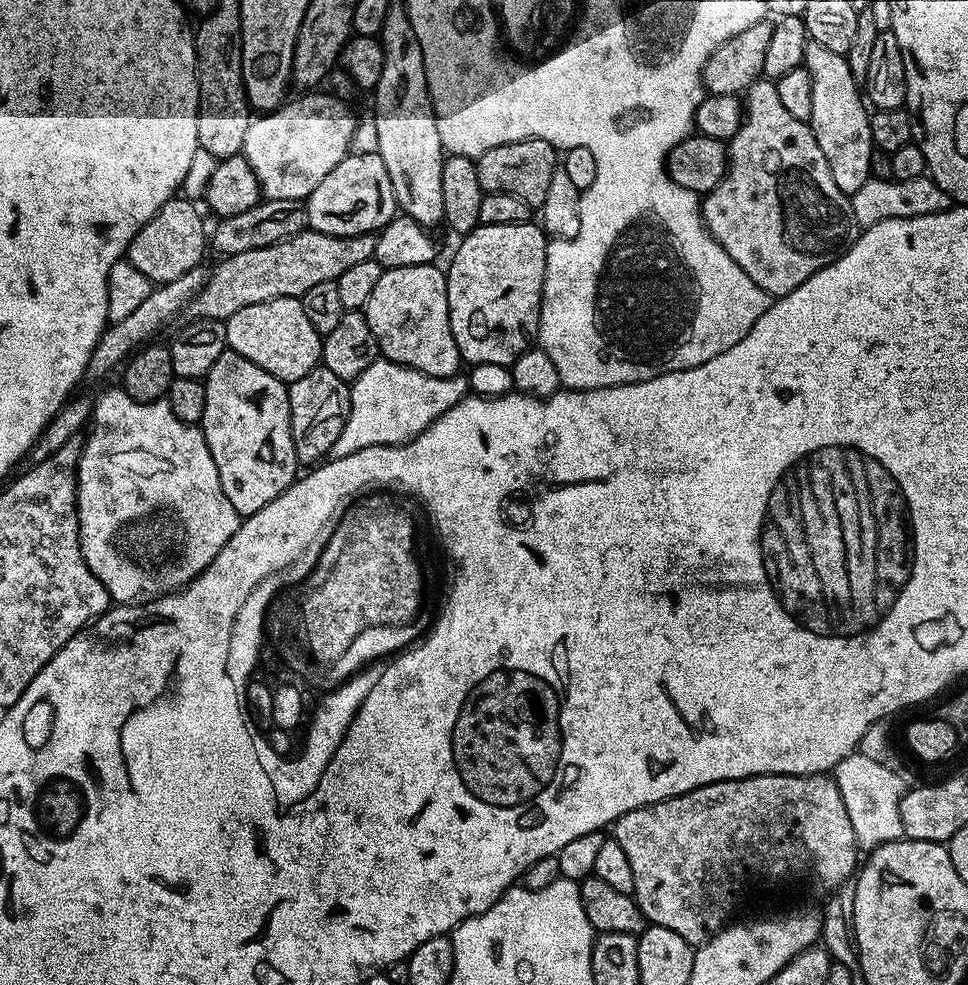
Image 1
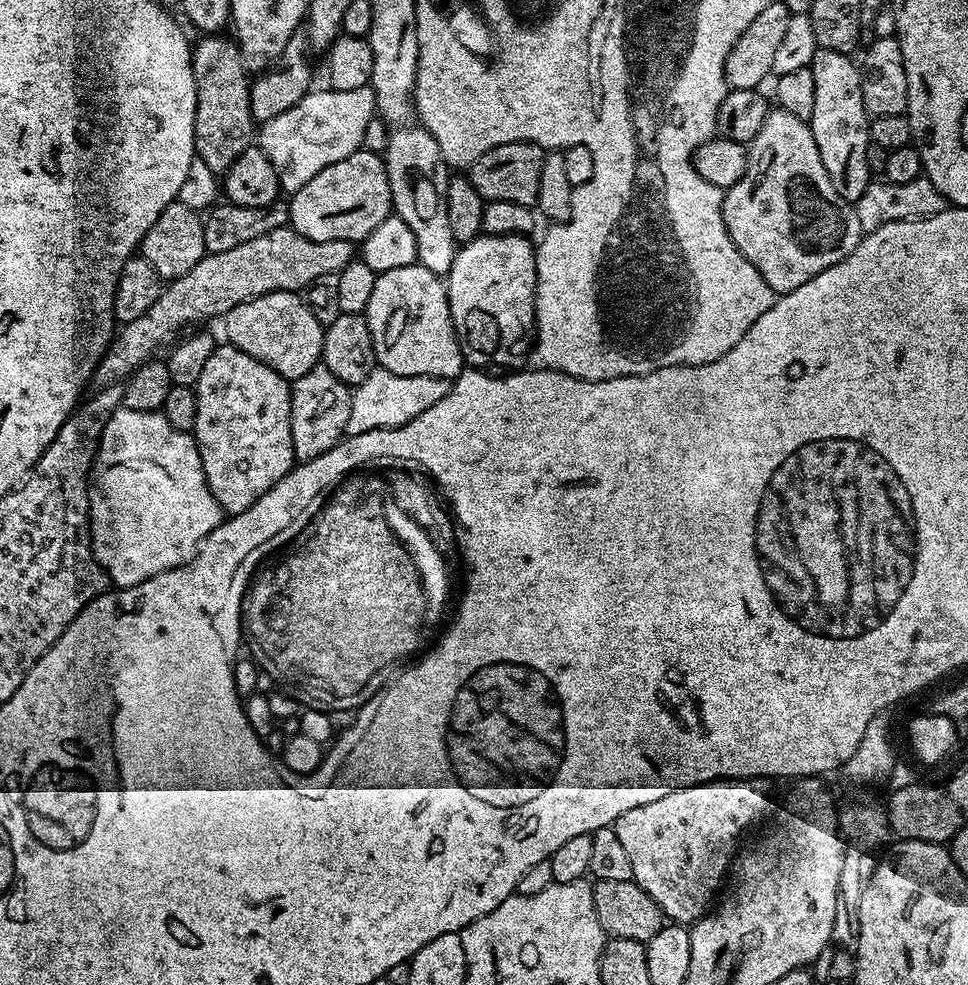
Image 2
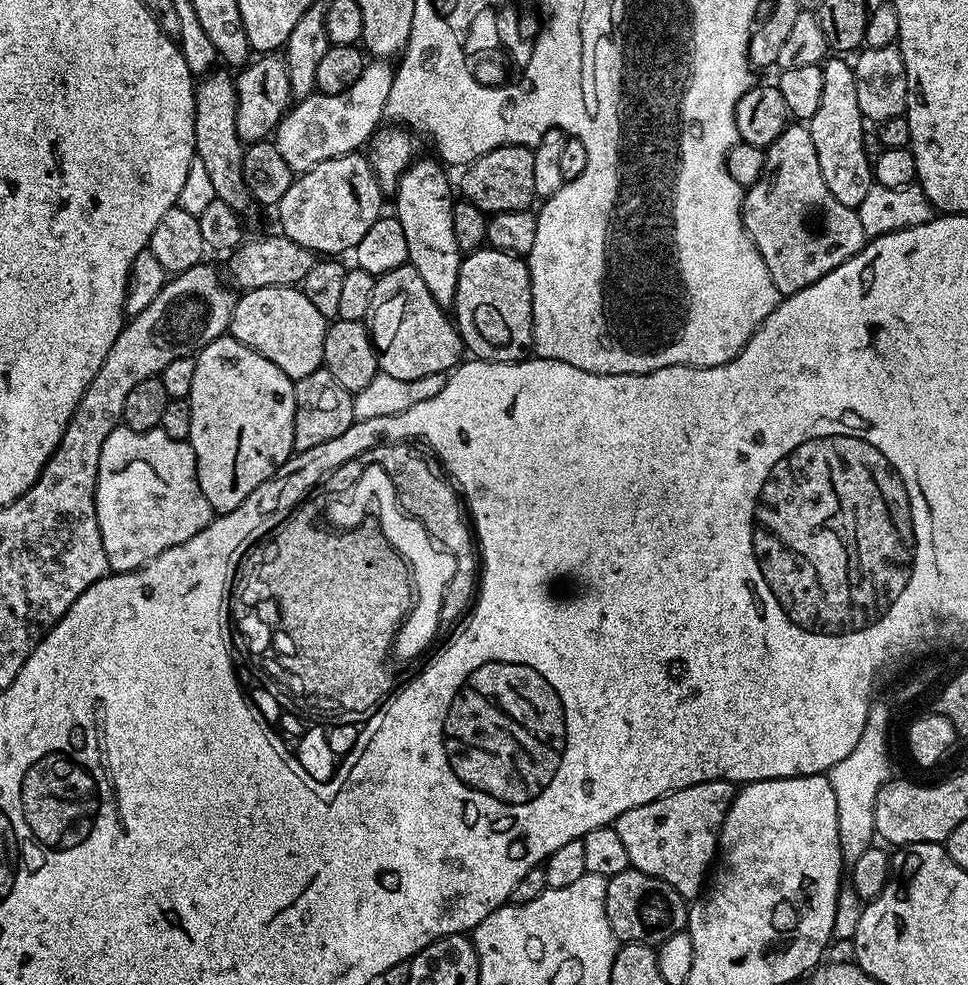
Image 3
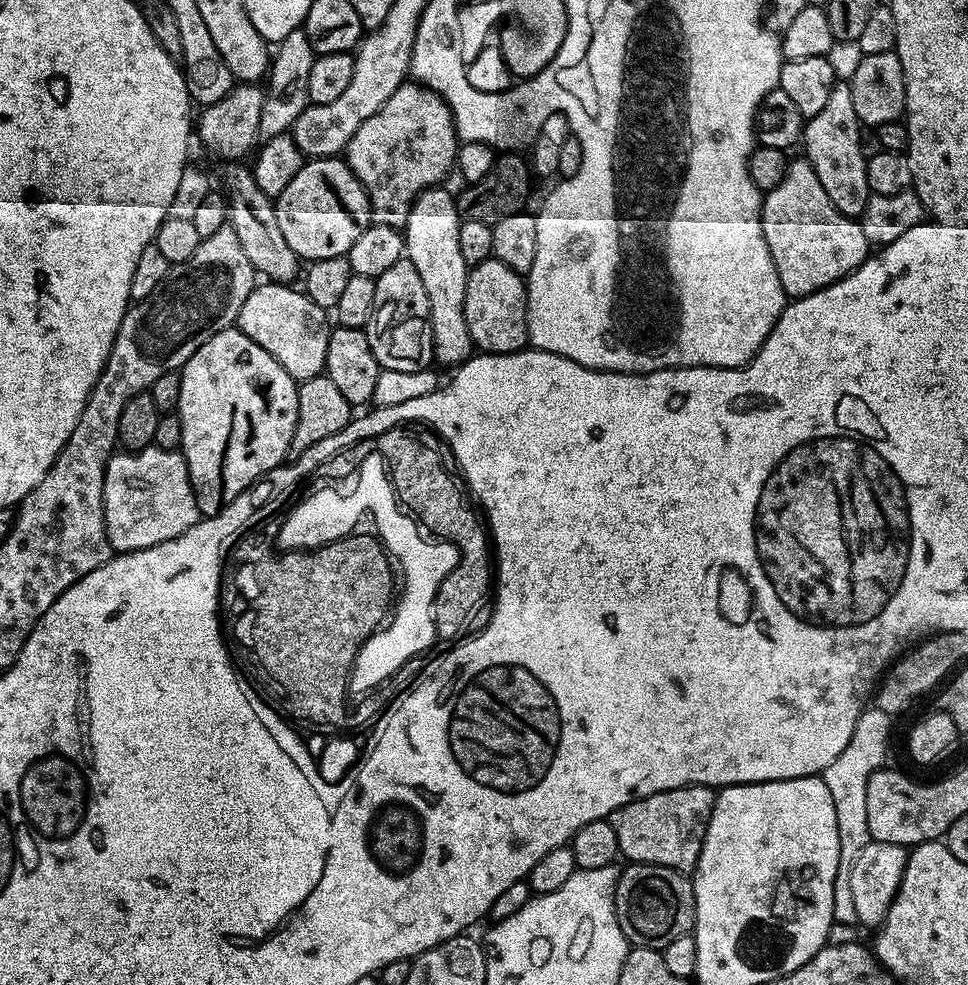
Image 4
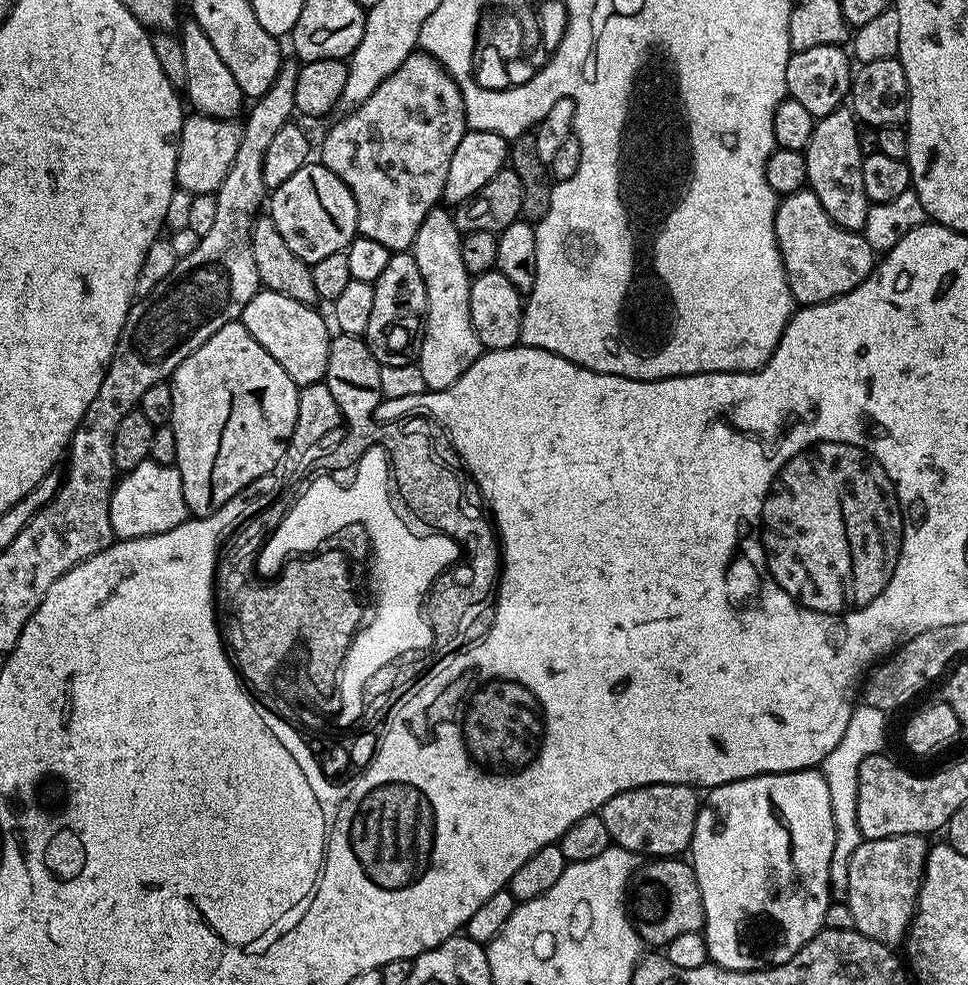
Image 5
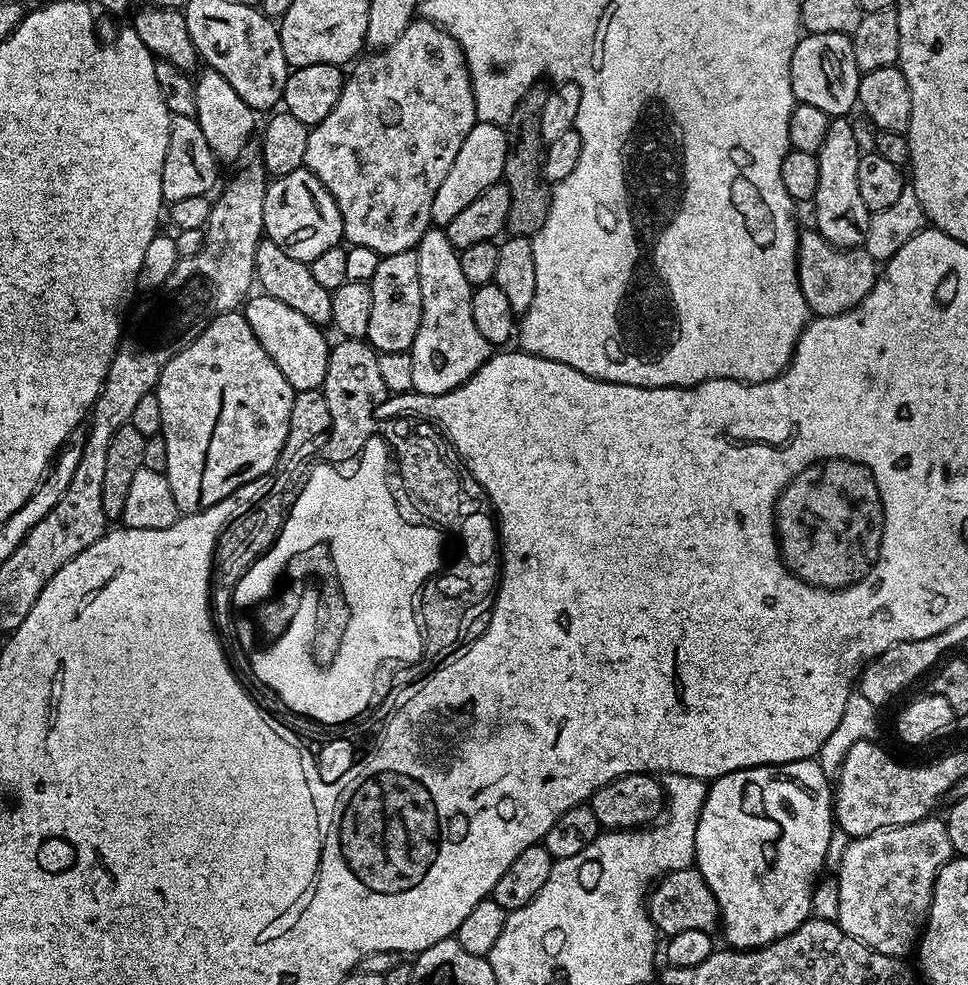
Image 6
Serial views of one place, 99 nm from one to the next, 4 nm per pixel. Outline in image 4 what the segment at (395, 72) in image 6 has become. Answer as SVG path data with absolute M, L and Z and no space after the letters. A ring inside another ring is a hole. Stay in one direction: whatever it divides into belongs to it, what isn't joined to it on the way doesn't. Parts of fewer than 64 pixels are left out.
M405 82L382 102L378 114L370 114L342 156L368 195L373 224L403 229L413 202L426 191L445 183L456 163L456 127L448 103L423 84Z

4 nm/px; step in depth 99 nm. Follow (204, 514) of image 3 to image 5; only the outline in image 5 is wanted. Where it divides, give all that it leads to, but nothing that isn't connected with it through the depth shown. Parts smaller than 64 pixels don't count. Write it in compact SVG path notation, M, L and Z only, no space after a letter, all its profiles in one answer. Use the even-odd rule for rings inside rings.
M146 459L134 466L134 470L123 473L112 489L110 526L113 537L129 540L166 534L174 530L174 526L183 524L189 516L186 498L182 494L182 478L173 465Z

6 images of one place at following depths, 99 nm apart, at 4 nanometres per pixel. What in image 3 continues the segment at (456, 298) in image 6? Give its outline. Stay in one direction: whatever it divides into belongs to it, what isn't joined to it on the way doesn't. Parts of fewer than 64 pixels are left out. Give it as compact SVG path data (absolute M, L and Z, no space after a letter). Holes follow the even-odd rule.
M417 159L411 168L404 171L394 193L394 215L402 226L402 234L406 234L408 263L418 270L422 282L426 282L426 290L434 294L434 302L448 310L456 302L462 253L458 250L458 242L454 242L454 188L448 185L448 176L443 172L445 169L435 159L432 160Z

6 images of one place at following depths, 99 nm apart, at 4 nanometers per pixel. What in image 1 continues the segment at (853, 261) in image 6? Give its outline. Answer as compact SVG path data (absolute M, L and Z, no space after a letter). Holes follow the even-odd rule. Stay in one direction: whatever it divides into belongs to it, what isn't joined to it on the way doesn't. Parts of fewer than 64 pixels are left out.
M767 78L754 81L747 90L743 106L744 125L740 127L738 134L734 134L734 138L727 145L728 171L725 172L722 182L718 182L718 186L714 186L714 190L703 197L702 215L708 232L722 246L722 250L726 250L726 254L730 254L730 258L734 258L734 262L738 262L738 266L742 266L742 270L746 270L746 274L750 274L750 278L754 278L758 287L766 290L769 296L779 298L790 294L798 286L802 286L802 282L806 282L806 278L818 274L818 270L830 266L837 258L844 256L846 250L850 250L850 246L854 246L862 229L860 223L854 218L851 199L845 192L838 190L838 185L834 183L834 178L830 174L830 166L826 166L826 154L822 154L822 150L818 147L811 127L805 121L794 118L783 108L782 101L778 99L775 83Z

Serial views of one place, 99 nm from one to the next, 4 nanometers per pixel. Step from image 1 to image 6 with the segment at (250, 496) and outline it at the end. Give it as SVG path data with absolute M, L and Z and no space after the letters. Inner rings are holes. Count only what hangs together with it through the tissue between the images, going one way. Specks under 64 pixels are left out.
M243 311L227 312L186 350L174 354L162 370L154 389L162 405L160 435L166 442L166 470L170 492L181 514L201 512L234 494L239 488L247 489L254 479L267 476L280 460L282 446L286 442L286 430L290 430L290 406L294 395L290 382L282 378L282 370L274 366L270 354L262 350L250 322Z

